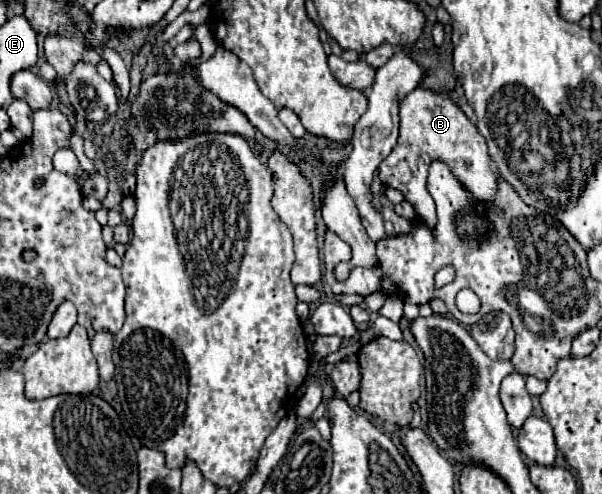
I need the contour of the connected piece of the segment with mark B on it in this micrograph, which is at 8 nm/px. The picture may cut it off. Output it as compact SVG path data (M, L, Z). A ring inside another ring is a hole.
M416 87L400 103L399 136L398 145L380 165L380 177L386 185L392 185L402 191L404 199L416 209L416 215L424 217L424 225L428 225L428 229L436 225L436 205L426 189L426 173L432 161L444 161L452 169L452 173L456 173L456 179L464 185L464 189L468 189L468 193L476 197L476 201L484 201L486 205L488 201L492 201L492 197L496 197L498 173L492 169L486 139L478 133L474 123L462 113L462 109L452 99L444 99L440 97L440 93ZM400 163L406 163L412 173L410 181L406 183L398 181L390 173L390 169L396 169Z

